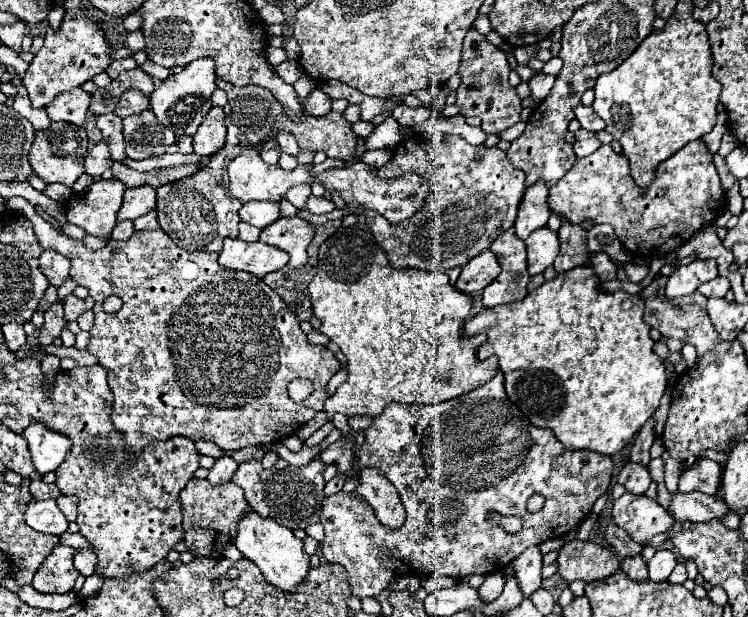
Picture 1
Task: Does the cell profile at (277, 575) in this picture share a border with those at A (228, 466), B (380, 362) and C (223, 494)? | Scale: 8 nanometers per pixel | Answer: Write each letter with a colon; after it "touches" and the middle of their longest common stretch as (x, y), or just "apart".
A: apart
B: apart
C: touches (238, 524)

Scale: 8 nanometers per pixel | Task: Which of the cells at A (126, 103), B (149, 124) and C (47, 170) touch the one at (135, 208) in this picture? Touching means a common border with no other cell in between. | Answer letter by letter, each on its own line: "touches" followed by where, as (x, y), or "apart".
A: apart
B: apart
C: apart

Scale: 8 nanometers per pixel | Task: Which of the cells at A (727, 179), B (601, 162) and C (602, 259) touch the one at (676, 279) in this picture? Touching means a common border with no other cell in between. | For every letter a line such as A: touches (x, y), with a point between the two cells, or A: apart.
A: apart
B: apart
C: apart

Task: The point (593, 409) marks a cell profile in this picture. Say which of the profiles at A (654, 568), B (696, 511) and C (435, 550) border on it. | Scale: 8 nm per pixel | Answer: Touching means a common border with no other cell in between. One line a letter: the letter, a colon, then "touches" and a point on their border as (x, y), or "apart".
A: apart
B: apart
C: touches (542, 426)

